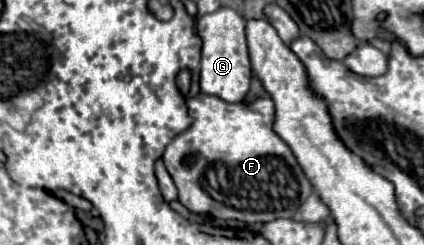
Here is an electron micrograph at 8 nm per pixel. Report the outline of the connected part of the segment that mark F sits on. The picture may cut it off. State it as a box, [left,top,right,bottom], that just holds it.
[164,94,312,224]

